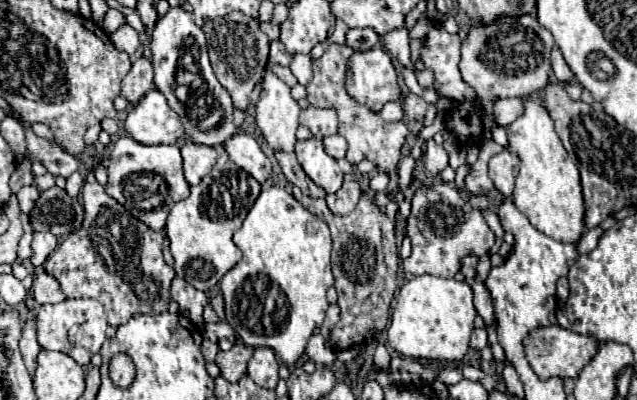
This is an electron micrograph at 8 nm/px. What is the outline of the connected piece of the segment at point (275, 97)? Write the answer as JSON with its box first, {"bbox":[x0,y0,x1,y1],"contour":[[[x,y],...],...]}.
{"bbox":[255,71,301,153],"contour":[[[267,71],[263,79],[263,91],[257,103],[255,121],[271,149],[285,153],[291,153],[295,149],[299,113],[301,109],[291,97],[289,87],[275,73]]]}

